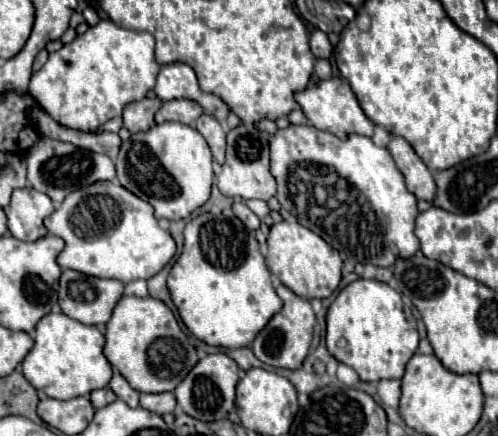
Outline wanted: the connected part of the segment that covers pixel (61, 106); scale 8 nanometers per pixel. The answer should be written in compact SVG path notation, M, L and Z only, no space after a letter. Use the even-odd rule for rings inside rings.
M108 19L104 31L86 31L60 51L50 53L44 67L32 75L30 93L60 125L94 133L104 121L122 115L124 105L144 99L154 87L158 71L154 37L122 29Z

